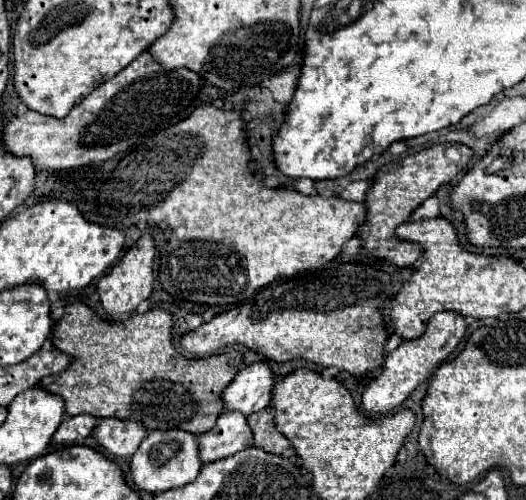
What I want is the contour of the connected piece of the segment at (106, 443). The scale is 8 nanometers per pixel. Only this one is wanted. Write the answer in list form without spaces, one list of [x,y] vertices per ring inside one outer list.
[[[103,418],[97,422],[93,430],[93,438],[113,456],[125,458],[133,456],[143,438],[147,436],[147,428],[143,424],[135,424],[131,420],[115,420]]]

